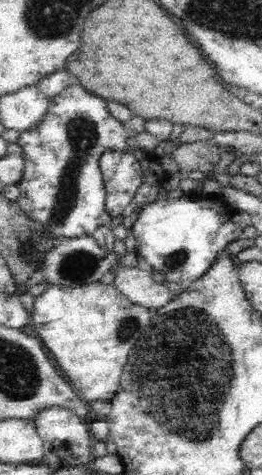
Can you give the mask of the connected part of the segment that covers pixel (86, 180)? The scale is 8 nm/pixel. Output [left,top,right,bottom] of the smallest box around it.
[16,85,166,237]

